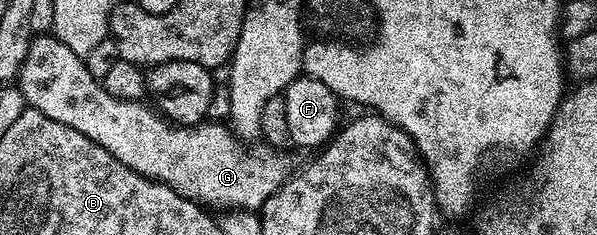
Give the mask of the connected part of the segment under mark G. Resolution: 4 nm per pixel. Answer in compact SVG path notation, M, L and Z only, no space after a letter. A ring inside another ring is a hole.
M55 35L32 37L18 74L18 88L25 102L42 115L46 115L46 119L54 119L54 123L66 123L66 127L82 131L86 139L94 139L94 143L106 147L106 151L110 151L110 155L114 155L118 163L126 163L126 167L138 171L143 177L169 185L175 193L181 193L184 197L213 210L259 211L266 199L270 199L270 195L274 195L284 186L294 169L291 159L287 157L289 154L273 149L271 145L252 143L249 144L252 145L249 149L243 149L240 146L243 145L241 138L237 137L227 124L200 123L195 127L178 125L165 119L155 108L147 109L143 100L127 101L110 95L103 84L90 73L85 65L85 58L70 51L70 47L66 47L66 43L62 43Z

